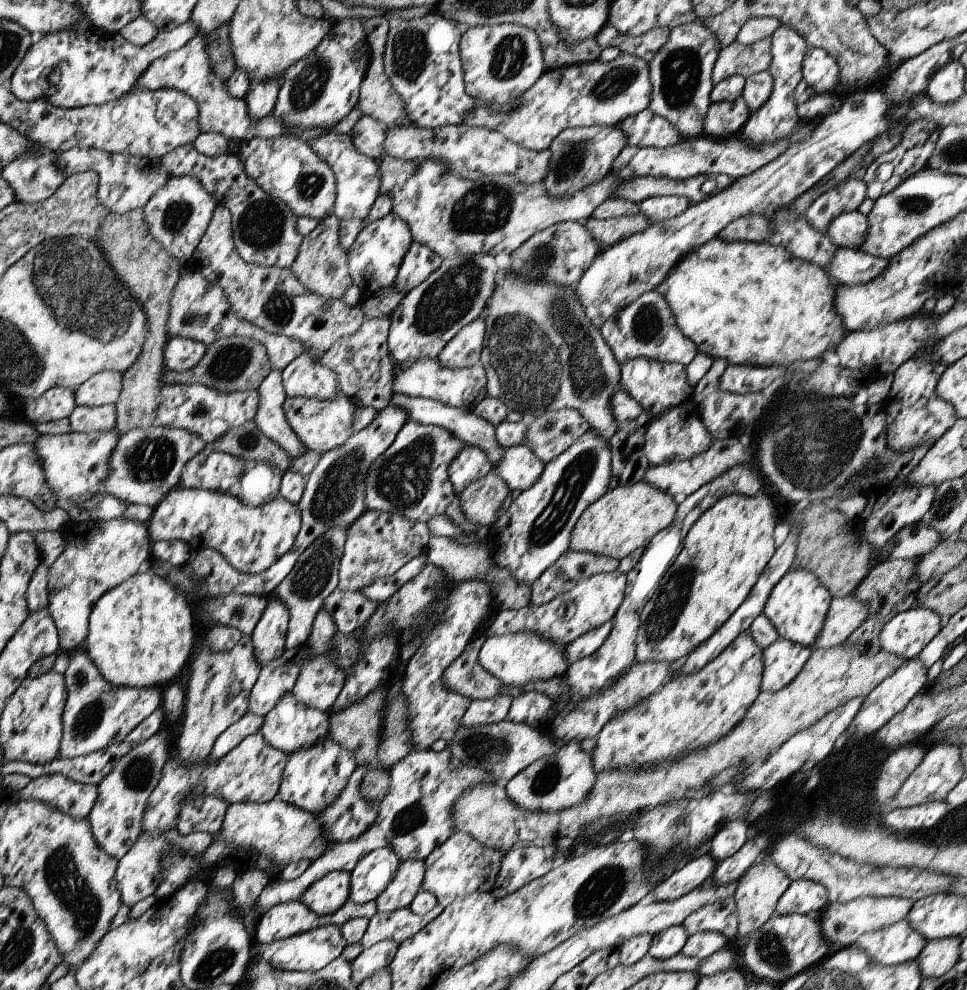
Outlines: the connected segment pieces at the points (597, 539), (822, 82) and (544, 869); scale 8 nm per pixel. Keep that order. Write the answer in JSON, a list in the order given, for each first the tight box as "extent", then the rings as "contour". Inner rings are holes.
[{"extent":[569,480,677,562],"contour":[[[643,480],[633,486],[608,490],[584,510],[571,533],[569,549],[611,557],[619,562],[634,550],[645,548],[658,532],[665,530],[674,521],[677,506],[672,497]]]},{"extent":[801,47,839,93],"contour":[[[809,47],[801,65],[803,80],[818,93],[835,93],[839,86],[836,60],[819,47]]]},{"extent":[492,847,554,898],"contour":[[[542,847],[511,848],[504,856],[492,894],[500,898],[514,893],[528,882],[548,873],[554,866],[552,860],[546,858]]]}]

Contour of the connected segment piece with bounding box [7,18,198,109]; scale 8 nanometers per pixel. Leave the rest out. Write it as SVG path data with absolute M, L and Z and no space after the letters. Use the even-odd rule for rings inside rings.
M192 18L172 30L159 31L154 40L144 46L134 46L120 33L110 34L95 25L76 32L46 33L34 39L7 87L24 103L46 100L63 109L98 106L132 92L138 78L156 58L182 48L194 36L198 36L198 30Z

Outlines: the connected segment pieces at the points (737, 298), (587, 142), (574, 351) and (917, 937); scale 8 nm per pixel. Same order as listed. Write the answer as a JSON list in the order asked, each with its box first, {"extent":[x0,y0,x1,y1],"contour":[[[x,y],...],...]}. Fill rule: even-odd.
[{"extent":[664,237,848,367],"contour":[[[716,237],[673,266],[665,279],[668,290],[664,299],[676,325],[686,339],[696,344],[698,352],[732,365],[799,367],[813,359],[822,359],[826,351],[840,344],[848,334],[835,312],[836,287],[828,277],[824,268],[794,257],[776,241],[726,241]]]},{"extent":[544,125,627,197],"contour":[[[618,125],[566,128],[551,142],[547,176],[544,182],[547,193],[552,197],[564,197],[600,182],[613,168],[616,158],[627,146],[627,135]]]},{"extent":[480,270,620,442],"contour":[[[507,270],[502,288],[495,287],[488,307],[486,339],[480,358],[480,365],[487,373],[486,394],[499,399],[507,407],[508,413],[520,412],[529,417],[546,410],[577,409],[595,436],[610,442],[618,427],[611,399],[615,391],[620,389],[620,365],[599,330],[585,318],[575,292],[553,283],[520,281]]]},{"extent":[854,919,928,966],"contour":[[[902,919],[892,926],[863,934],[854,945],[862,948],[874,962],[896,966],[916,960],[926,944],[928,940],[908,920]]]}]

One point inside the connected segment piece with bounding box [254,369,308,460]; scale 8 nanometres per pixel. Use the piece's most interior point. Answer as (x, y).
(271, 420)

